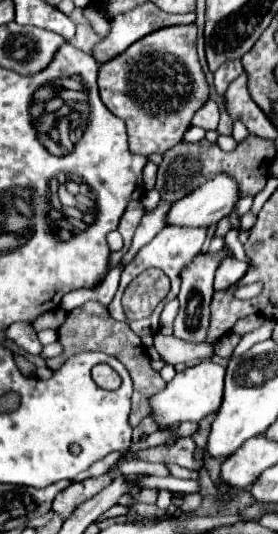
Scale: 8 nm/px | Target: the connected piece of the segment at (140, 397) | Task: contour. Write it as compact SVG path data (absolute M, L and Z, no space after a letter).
M86 302L84 306L68 312L66 322L58 328L58 342L62 344L64 352L56 358L46 360L46 366L50 370L56 370L58 366L62 366L62 362L82 350L94 350L94 352L104 352L110 354L114 358L118 358L130 372L132 380L134 380L134 394L132 394L132 412L130 412L130 424L138 426L142 422L142 418L152 414L150 408L150 398L158 392L166 388L166 382L162 380L160 374L156 374L156 370L150 366L150 358L148 354L144 354L144 346L140 342L140 338L136 334L132 334L132 330L128 330L128 324L124 322L114 322L114 318L108 314L108 310L98 304L98 302Z

